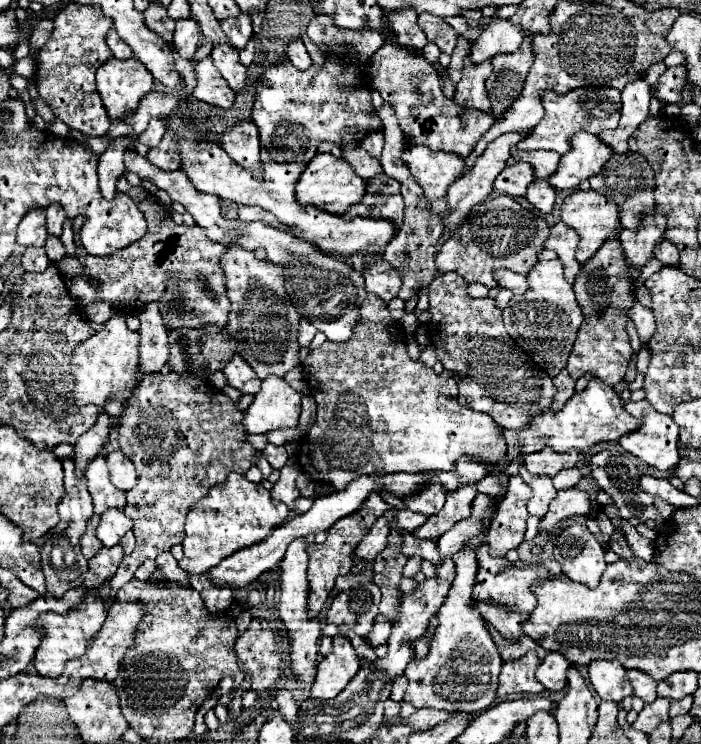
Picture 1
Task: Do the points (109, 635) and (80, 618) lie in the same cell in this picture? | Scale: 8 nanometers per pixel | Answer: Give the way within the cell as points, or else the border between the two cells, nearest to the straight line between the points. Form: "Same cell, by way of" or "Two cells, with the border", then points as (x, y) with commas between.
Two cells, with the border (58, 678), (63, 674), (66, 664), (70, 660), (80, 659), (84, 656), (87, 652), (88, 644), (91, 643), (92, 638), (104, 625), (107, 613)

